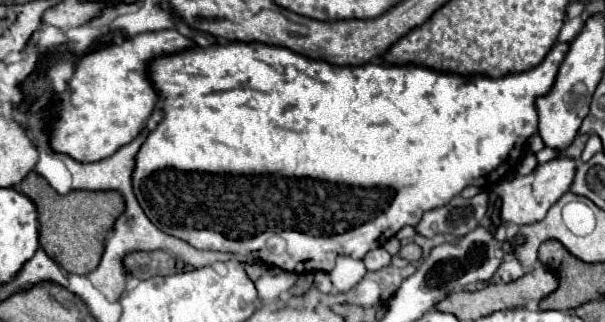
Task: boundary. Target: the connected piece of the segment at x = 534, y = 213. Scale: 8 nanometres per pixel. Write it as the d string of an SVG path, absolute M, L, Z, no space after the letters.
M557 157L547 161L545 165L537 165L533 169L533 173L529 175L517 175L509 181L501 181L495 185L495 193L499 193L501 197L501 221L509 227L513 225L529 225L529 223L537 223L541 221L549 207L563 195L569 191L573 177L575 177L575 169L577 169L577 161L573 157Z

